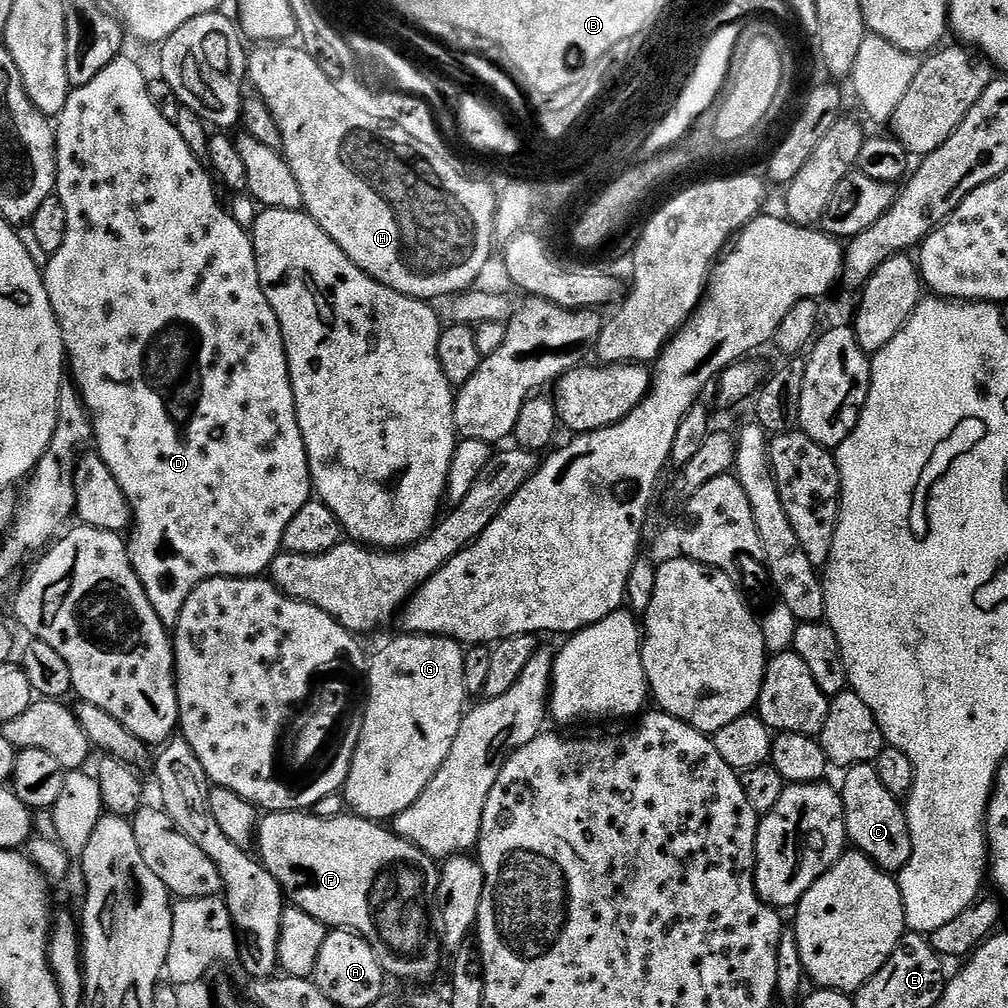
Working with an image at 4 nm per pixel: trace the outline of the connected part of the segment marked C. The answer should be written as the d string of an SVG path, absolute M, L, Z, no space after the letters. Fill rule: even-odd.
M875 763L858 764L843 773L844 788L839 789L844 803L844 830L851 847L870 858L886 873L898 874L910 862L912 839L905 805L890 794L878 778Z

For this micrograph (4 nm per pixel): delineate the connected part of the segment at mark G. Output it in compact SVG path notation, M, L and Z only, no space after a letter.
M400 634L376 657L371 657L368 669L368 705L364 725L348 780L344 783L344 803L355 815L364 820L391 821L411 804L418 802L422 790L430 786L434 774L442 770L454 738L458 738L458 726L466 711L464 691L465 649L457 641L446 636L413 636Z

